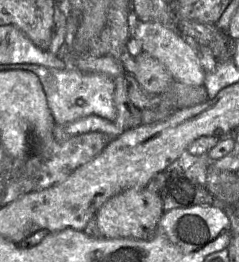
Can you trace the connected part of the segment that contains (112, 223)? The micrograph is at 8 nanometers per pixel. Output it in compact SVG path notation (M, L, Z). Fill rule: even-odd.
M130 188L108 199L97 211L97 222L106 238L150 239L164 214L163 200L159 192L150 188Z

